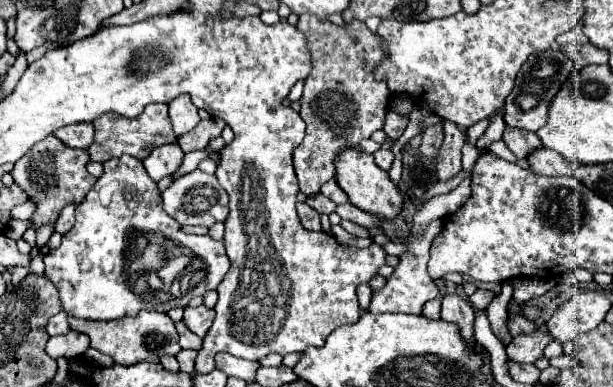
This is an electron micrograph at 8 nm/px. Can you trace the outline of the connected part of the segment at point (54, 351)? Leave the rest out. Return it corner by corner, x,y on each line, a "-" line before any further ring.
70,330
68,334
62,334
62,336
50,336
50,340
46,342
46,354
50,358
58,358
58,356
64,356
64,358
78,358
82,356
90,346
90,340
80,334
80,332
74,332

